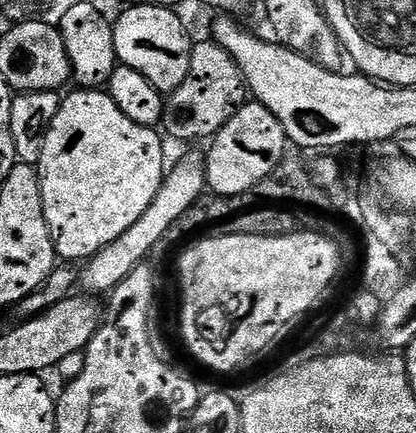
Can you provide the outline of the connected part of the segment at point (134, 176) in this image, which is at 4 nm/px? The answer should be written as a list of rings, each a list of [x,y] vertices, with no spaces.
[[[79,88],[76,91],[60,101],[57,116],[53,116],[53,124],[43,138],[37,163],[47,227],[56,255],[67,264],[92,258],[105,244],[113,244],[129,224],[137,224],[149,204],[153,204],[153,196],[157,196],[165,177],[164,139],[158,129],[133,124],[102,89]]]

